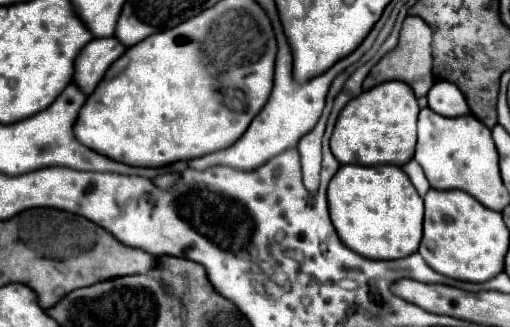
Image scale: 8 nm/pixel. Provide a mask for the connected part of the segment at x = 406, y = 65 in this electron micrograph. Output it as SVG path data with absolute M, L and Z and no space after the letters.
M407 17L403 21L403 29L401 29L401 37L399 37L399 45L389 51L373 69L371 73L367 75L365 83L363 83L363 89L371 89L383 81L403 81L407 83L417 97L423 97L427 95L427 91L433 87L435 83L435 77L431 73L431 63L433 63L433 55L431 55L431 39L433 39L433 31L431 27L421 19L421 17Z

